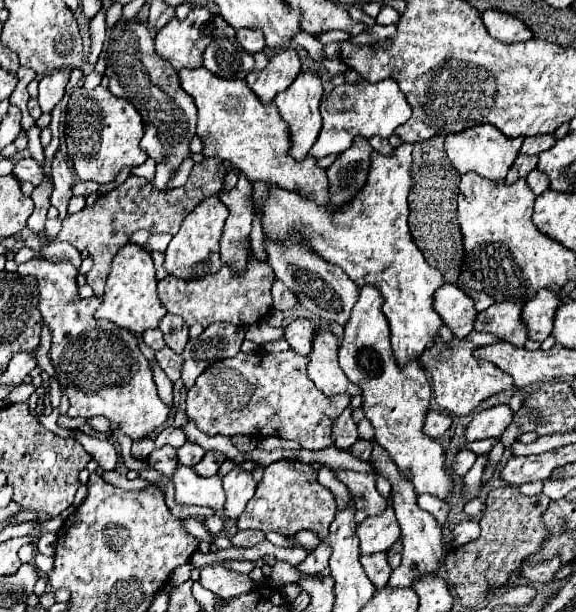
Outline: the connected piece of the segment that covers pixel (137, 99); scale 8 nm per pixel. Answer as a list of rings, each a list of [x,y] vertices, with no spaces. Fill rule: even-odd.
[[[120,20],[112,30],[108,30],[106,76],[110,78],[110,92],[114,96],[124,96],[142,114],[146,132],[140,144],[150,158],[160,160],[156,164],[152,186],[162,192],[168,190],[168,182],[178,172],[180,164],[192,156],[190,142],[196,136],[198,118],[192,96],[180,88],[176,70],[166,58],[156,54],[152,34],[138,20]]]

